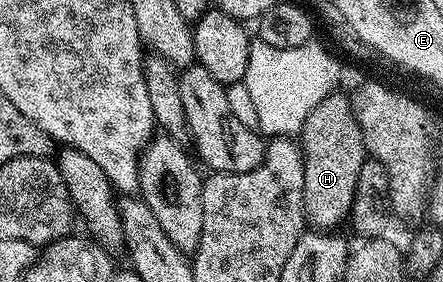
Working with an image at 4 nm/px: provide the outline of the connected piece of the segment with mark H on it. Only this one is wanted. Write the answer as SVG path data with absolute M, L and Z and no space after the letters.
M336 89L324 97L321 105L317 105L317 109L305 117L301 132L305 165L303 217L314 230L328 233L348 222L357 189L357 177L361 177L361 165L369 158L351 99L343 96L341 91Z

